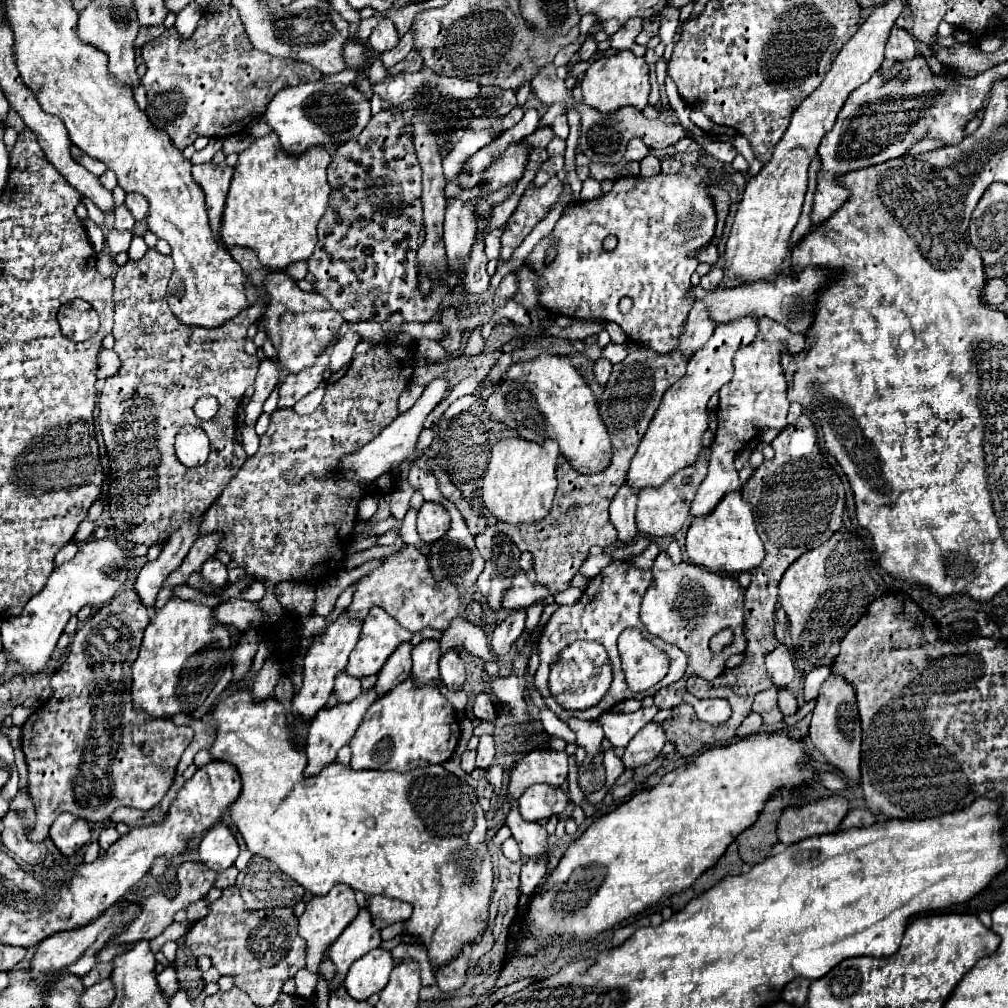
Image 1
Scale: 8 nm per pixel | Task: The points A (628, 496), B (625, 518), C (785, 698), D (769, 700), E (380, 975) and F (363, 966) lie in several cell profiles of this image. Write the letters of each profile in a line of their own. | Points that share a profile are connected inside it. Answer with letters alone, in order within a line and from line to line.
A B
C
D
E F

